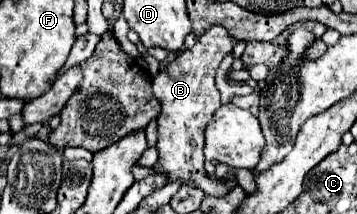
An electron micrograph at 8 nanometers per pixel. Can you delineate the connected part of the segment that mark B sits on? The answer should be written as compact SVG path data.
M210 26L206 34L200 36L198 44L190 50L182 50L176 60L172 60L162 72L152 78L152 92L162 102L162 112L158 116L158 162L154 172L168 176L168 182L192 184L204 190L206 196L226 196L236 188L238 180L230 172L224 178L206 174L204 170L204 130L214 112L220 108L220 94L214 84L214 74L222 58L232 50L232 40L226 28Z

